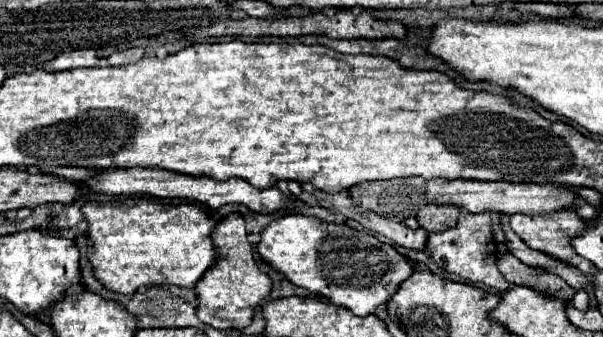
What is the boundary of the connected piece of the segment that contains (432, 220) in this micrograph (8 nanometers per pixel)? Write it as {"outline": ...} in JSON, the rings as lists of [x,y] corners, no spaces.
{"outline":[[[426,205],[418,211],[418,223],[428,233],[446,231],[458,223],[460,209],[450,205]]]}

